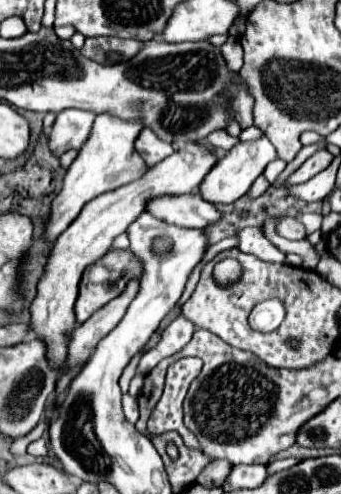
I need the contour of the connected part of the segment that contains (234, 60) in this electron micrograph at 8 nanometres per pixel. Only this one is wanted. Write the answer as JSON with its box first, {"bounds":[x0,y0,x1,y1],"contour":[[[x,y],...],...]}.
{"bounds":[221,36,243,72],"contour":[[[229,36],[227,42],[221,46],[221,54],[225,56],[229,72],[239,72],[243,66],[243,48],[235,36]]]}

